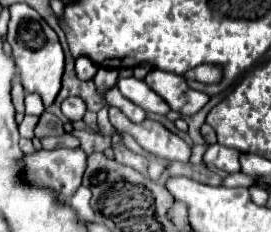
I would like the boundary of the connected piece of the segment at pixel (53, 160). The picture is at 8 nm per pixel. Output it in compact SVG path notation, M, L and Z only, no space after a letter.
M55 148L51 152L39 150L23 160L27 164L27 180L55 188L63 202L69 202L81 186L87 166L87 154L81 148Z

